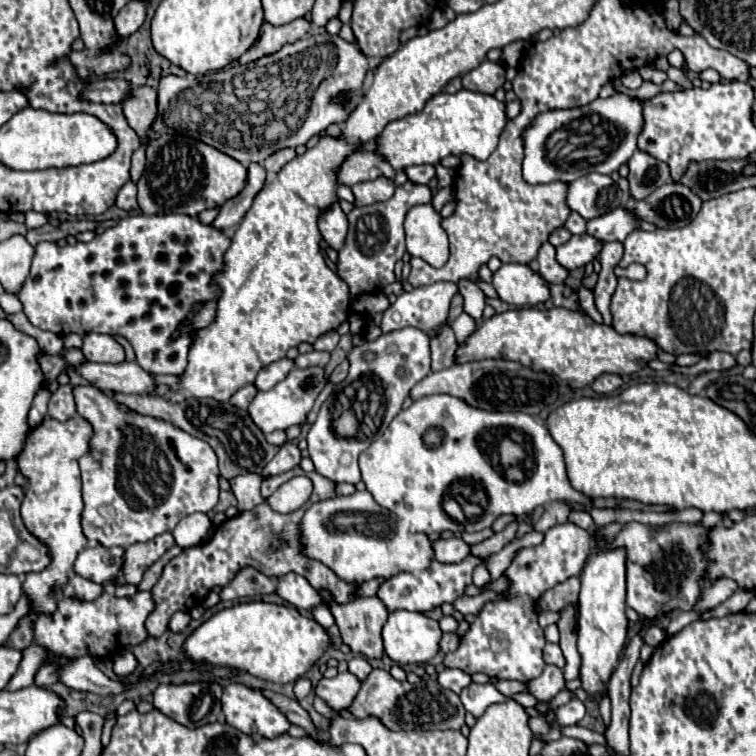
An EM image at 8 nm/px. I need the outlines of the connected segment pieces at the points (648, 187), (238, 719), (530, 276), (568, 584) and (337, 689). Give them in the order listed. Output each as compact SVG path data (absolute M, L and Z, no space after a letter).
M636 150L628 160L628 184L630 184L630 198L642 200L648 198L656 188L666 182L672 182L668 166L664 162L654 160L646 152Z
M230 682L224 688L222 694L222 710L226 716L226 722L230 726L234 726L236 730L250 734L250 732L258 732L264 738L276 738L280 734L286 734L290 728L290 720L260 692L260 690L252 690L240 682Z
M516 262L502 264L500 270L494 272L492 286L496 288L500 300L514 304L514 306L536 306L550 298L550 288L546 282L542 282L542 274L538 274L538 270L534 270L528 264L516 264Z
M576 576L568 578L562 584L556 584L554 588L550 588L540 600L538 600L538 608L540 610L552 610L552 612L560 612L562 608L566 608L568 604L576 604L578 602L578 592L580 592L580 580Z
M342 672L332 680L322 678L316 686L316 694L322 700L326 700L332 708L344 710L344 708L350 708L350 702L354 702L354 698L358 696L360 686L362 682L354 674Z

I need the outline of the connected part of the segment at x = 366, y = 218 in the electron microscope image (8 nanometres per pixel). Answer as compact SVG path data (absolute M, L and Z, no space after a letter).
M406 182L398 186L394 196L386 202L378 202L372 206L354 206L354 210L348 214L350 230L348 230L346 246L338 252L338 276L350 286L352 296L378 292L396 280L394 266L398 258L402 258L406 252L404 226L402 226L404 216L412 206L426 204L430 200L432 194L428 186Z

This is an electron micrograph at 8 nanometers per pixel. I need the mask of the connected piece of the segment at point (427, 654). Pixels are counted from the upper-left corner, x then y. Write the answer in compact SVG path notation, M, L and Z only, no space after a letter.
M408 610L390 612L384 628L384 654L396 664L428 662L438 652L442 630L436 620Z

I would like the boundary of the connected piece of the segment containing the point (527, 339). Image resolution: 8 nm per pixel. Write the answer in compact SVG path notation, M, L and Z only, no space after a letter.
M520 308L494 314L490 320L484 320L482 326L476 328L466 340L466 344L458 346L456 362L484 358L514 360L536 372L544 370L570 388L584 388L600 374L634 374L654 360L656 352L658 346L654 340L636 334L618 334L612 326L596 324L580 310Z

